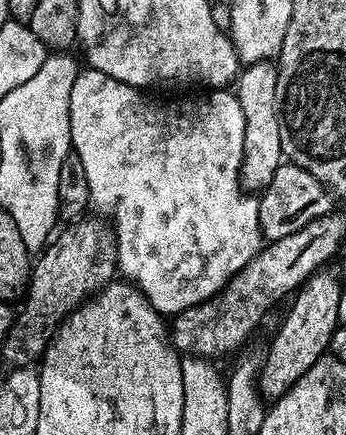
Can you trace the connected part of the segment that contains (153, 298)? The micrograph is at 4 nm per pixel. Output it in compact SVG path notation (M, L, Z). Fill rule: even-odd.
M93 69L79 70L76 82L72 85L70 102L70 145L73 154L84 165L84 177L90 190L90 206L103 220L108 221L114 232L118 250L118 271L125 282L135 286L142 296L153 305L163 317L173 317L192 305L200 305L206 299L212 299L223 291L234 275L240 273L252 257L264 246L260 229L258 201L253 194L247 193L242 185L242 158L244 157L244 112L240 110L240 101L230 89L210 89L203 99L182 99L179 103L161 103L158 99L149 99L145 90L124 85L106 73Z

